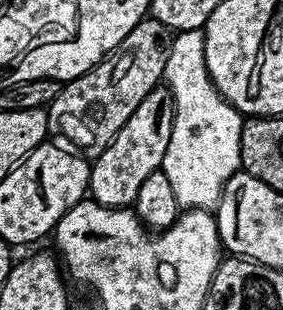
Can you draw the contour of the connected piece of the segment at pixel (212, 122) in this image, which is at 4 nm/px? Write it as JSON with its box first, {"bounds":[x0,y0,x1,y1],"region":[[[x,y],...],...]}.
{"bounds":[160,30,243,211],"region":[[[204,30],[178,31],[172,38],[173,44],[170,42],[165,52],[163,83],[169,88],[173,98],[173,128],[160,170],[165,172],[167,181],[171,181],[171,189],[175,192],[178,208],[190,211],[213,211],[219,205],[221,194],[225,191],[225,182],[241,170],[243,116],[215,89],[207,73]]]}

